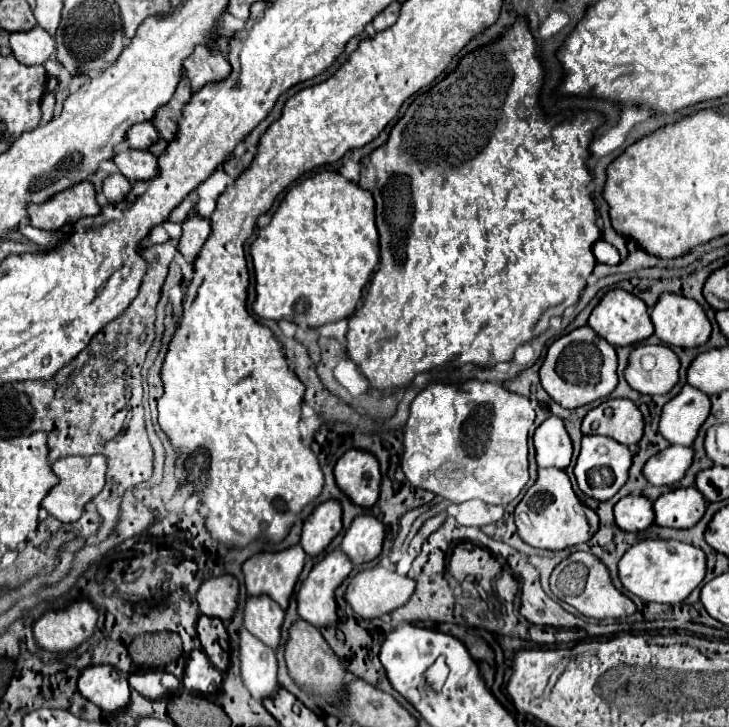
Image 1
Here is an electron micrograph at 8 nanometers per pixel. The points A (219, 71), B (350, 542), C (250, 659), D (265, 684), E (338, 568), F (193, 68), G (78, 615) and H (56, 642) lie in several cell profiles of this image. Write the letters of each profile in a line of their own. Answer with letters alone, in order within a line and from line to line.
A F
B
C D
E
G H

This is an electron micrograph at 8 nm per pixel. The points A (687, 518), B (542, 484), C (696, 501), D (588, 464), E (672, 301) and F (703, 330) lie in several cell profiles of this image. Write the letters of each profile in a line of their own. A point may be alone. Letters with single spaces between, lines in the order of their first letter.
A C
B
D
E F

